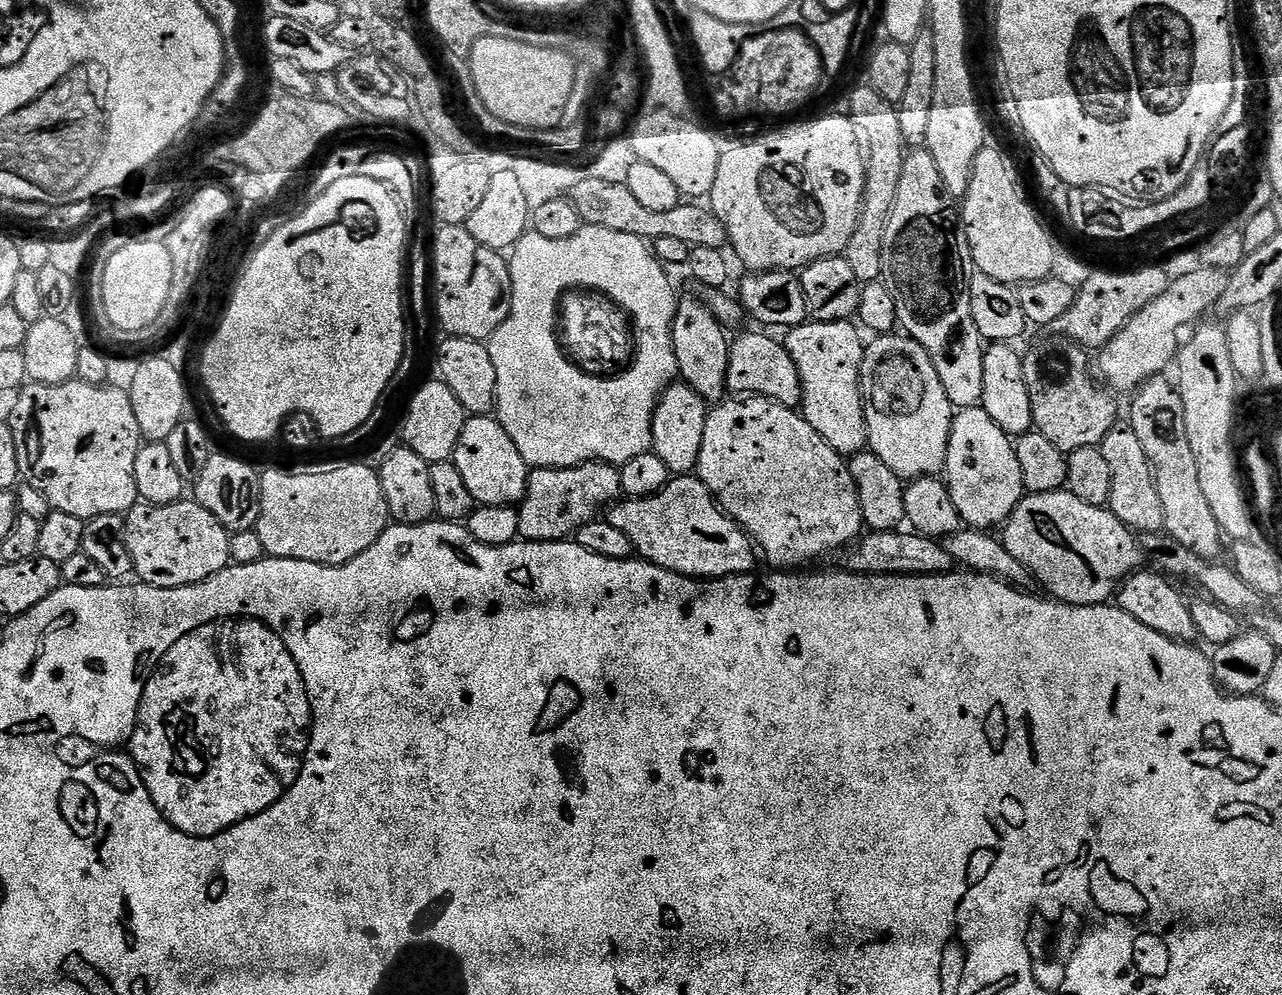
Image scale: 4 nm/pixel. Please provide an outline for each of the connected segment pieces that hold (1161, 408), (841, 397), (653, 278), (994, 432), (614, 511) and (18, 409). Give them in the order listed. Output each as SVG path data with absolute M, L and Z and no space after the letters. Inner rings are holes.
M1167 375L1153 376L1151 380L1135 389L1132 400L1132 420L1130 426L1134 434L1138 434L1138 442L1142 450L1146 450L1146 458L1152 467L1152 473L1158 486L1158 499L1162 502L1162 518L1164 531L1168 535L1178 538L1182 546L1194 550L1204 560L1215 561L1220 552L1222 533L1218 518L1214 518L1214 510L1210 510L1210 501L1202 490L1202 482L1198 479L1198 462L1194 462L1194 449L1190 447L1190 434L1186 434L1186 418L1184 407L1177 385L1167 380Z
M812 320L787 329L782 343L798 366L802 382L802 402L799 411L826 438L828 445L845 458L851 458L868 448L868 431L864 399L860 393L860 367L865 341L860 341L861 329L852 320L818 322Z
M584 224L570 238L542 238L535 230L529 230L511 249L508 269L512 279L512 312L498 326L498 330L486 342L490 350L490 358L494 361L494 370L498 374L496 383L496 407L494 415L500 425L510 434L514 446L518 446L518 454L528 463L529 469L533 468L573 468L579 464L585 464L591 460L599 460L601 464L615 464L623 466L634 458L646 454L652 447L652 419L656 413L656 404L660 395L670 384L677 383L680 371L678 370L678 358L674 354L672 345L672 320L676 317L676 305L678 295L672 289L672 280L668 277L669 269L661 264L655 251L650 247L649 241L638 238L634 234L618 234L618 230L606 230L602 226ZM628 350L658 350L658 358L652 358L654 362L648 362L650 358L638 358L634 370L628 376L622 376L616 384L614 382L600 382L602 384L602 396L580 396L582 384L594 380L592 370L608 370L618 366L626 360Z
M979 406L953 415L943 475L950 498L954 498L954 506L958 506L961 521L969 528L999 529L1008 523L1010 514L1026 495L1013 437L1008 436L1002 426L998 426L998 422Z
M680 474L653 496L621 498L607 509L610 526L630 538L632 551L662 570L717 580L723 576L746 576L758 564L758 549L751 536L730 519L713 500L710 490L695 474Z
M79 378L65 384L28 382L13 399L17 400L12 404L12 413L6 416L14 434L23 483L34 486L34 490L50 502L53 510L74 514L74 518L82 518L85 522L106 514L124 516L140 500L138 486L134 482L134 458L138 458L142 443L138 418L134 418L134 406L127 391L110 385L108 382L87 384Z

